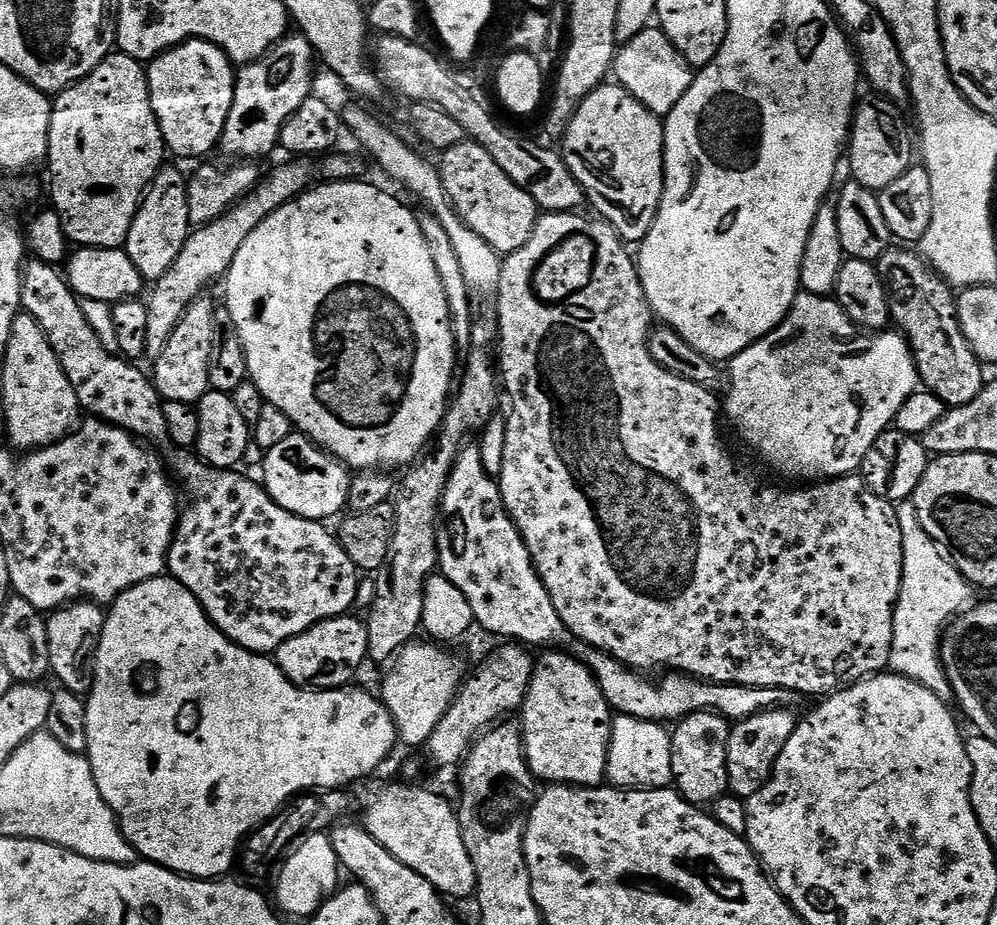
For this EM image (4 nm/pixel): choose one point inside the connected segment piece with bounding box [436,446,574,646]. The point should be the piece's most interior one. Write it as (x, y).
(483, 553)

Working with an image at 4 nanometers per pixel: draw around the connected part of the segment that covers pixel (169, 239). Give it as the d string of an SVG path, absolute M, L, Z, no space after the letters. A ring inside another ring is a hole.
M161 167L160 173L148 185L130 226L130 234L122 245L130 262L138 266L138 274L142 274L146 282L155 282L162 278L162 274L166 274L166 270L170 270L170 266L174 266L174 258L182 254L182 246L188 240L188 233L193 227L190 222L188 181L185 173L168 167Z

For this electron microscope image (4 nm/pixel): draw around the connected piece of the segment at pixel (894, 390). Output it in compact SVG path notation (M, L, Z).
M801 291L792 303L788 316L770 334L766 334L758 342L754 342L746 350L742 350L732 357L727 365L726 384L728 380L728 393L722 396L722 412L732 423L732 428L777 472L785 476L788 482L823 482L835 480L838 476L853 475L864 460L866 450L874 446L874 442L882 433L889 431L890 425L895 421L898 410L902 410L902 402L910 398L921 387L920 375L916 369L916 360L912 357L912 350L908 341L899 331L876 330L869 334L853 324L852 319L842 310L842 306L827 296L815 296L809 292Z

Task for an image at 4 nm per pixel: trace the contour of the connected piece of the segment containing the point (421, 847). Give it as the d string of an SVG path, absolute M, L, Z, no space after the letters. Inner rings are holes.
M368 784L360 792L360 804L364 807L362 827L374 837L379 844L386 846L398 862L410 866L422 878L426 878L445 897L469 896L476 891L476 875L474 862L470 862L470 854L466 854L466 842L462 842L460 818L455 807L452 808L436 792L427 792L424 788L411 788L408 784Z

